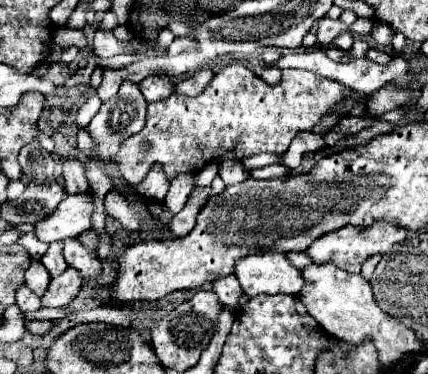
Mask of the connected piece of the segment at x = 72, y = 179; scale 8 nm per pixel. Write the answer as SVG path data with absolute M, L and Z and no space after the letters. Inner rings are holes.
M63 161L63 175L65 175L65 191L69 195L89 193L85 167L79 161Z

